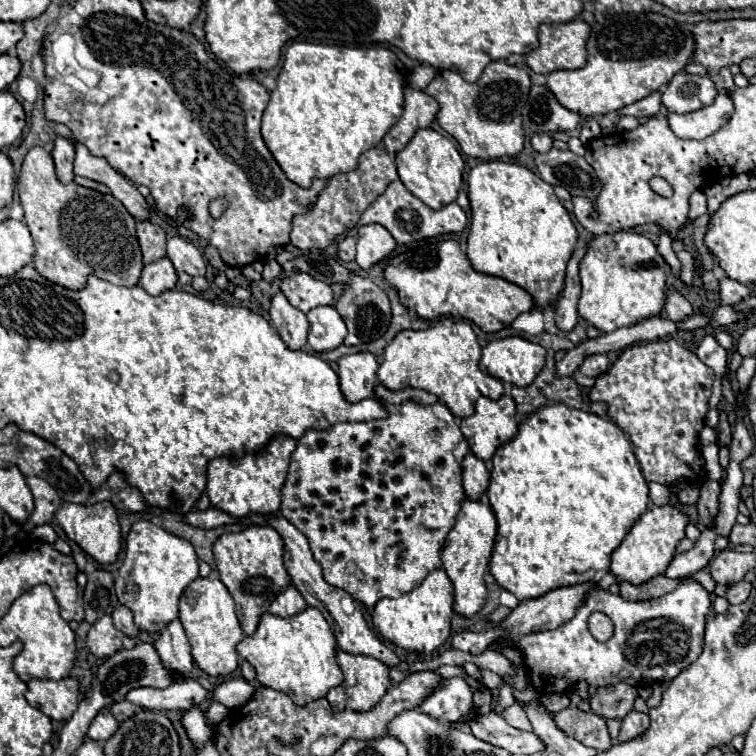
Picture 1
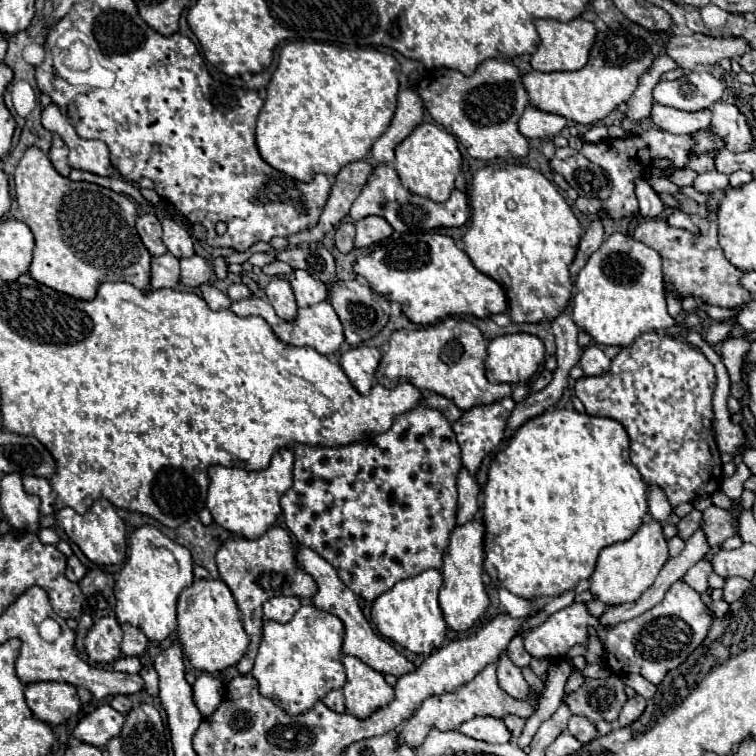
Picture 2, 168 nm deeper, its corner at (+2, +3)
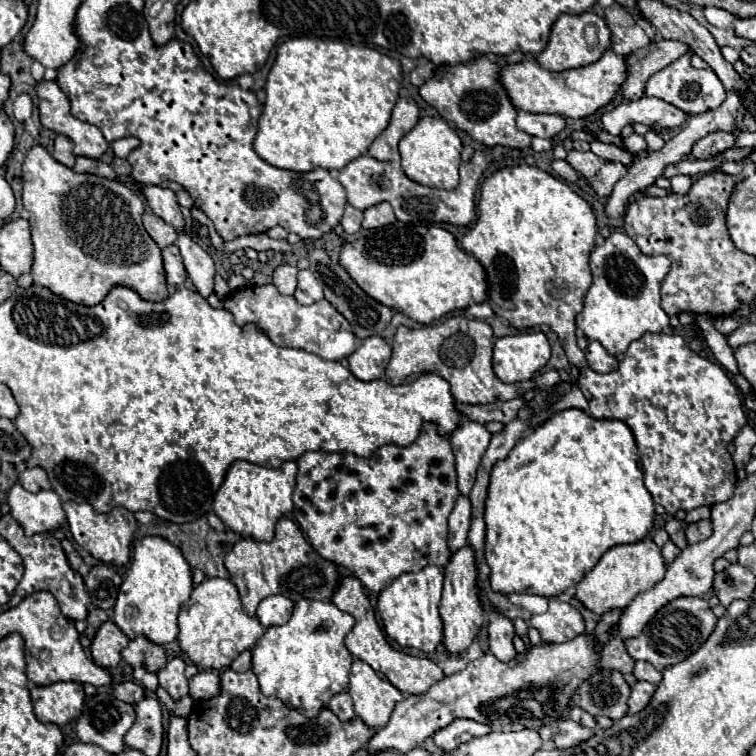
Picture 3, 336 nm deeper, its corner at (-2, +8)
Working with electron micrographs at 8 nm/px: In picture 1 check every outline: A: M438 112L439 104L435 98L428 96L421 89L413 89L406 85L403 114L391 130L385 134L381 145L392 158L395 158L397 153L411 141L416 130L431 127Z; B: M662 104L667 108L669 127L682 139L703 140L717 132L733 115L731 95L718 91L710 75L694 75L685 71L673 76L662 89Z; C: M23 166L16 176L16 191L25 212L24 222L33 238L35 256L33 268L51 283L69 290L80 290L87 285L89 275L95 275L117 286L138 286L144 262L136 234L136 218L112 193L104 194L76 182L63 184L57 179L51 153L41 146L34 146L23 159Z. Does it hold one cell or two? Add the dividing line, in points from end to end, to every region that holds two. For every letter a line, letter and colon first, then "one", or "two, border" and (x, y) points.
A: one
B: two, border (719, 92), (713, 101), (699, 109), (686, 113), (669, 113)
C: one

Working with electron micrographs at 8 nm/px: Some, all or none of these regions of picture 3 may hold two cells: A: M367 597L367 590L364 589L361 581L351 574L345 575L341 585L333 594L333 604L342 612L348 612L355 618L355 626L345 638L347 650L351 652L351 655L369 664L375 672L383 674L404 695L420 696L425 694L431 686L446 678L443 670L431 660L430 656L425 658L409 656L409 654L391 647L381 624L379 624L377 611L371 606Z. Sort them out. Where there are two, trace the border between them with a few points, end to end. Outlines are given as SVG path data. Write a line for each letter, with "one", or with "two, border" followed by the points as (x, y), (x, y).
A: one

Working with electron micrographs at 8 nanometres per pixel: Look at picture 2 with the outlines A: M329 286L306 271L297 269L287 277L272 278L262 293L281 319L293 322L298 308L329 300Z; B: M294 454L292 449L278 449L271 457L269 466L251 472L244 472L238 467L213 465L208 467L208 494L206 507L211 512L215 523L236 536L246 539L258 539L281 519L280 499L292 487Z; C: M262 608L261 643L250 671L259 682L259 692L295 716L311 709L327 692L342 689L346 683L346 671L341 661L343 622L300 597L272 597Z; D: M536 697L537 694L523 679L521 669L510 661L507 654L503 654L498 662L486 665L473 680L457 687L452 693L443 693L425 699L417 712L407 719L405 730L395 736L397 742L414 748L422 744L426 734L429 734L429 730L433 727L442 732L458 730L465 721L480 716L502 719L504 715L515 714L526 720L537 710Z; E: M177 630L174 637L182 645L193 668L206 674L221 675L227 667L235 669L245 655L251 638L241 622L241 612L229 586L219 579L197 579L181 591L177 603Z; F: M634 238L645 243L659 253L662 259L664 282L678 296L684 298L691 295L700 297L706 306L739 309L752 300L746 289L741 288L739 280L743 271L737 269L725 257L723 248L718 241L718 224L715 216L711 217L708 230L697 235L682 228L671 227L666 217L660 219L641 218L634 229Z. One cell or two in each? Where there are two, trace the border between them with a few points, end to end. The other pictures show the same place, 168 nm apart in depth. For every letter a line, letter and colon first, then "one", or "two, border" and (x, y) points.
A: two, border (287, 277), (292, 292), (298, 307)
B: one
C: two, border (303, 601), (294, 615), (286, 622), (269, 619), (263, 620)
D: two, border (496, 663), (495, 674), (497, 683), (508, 694), (517, 700), (534, 700)
E: one
F: one

